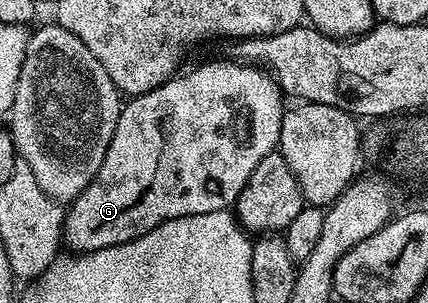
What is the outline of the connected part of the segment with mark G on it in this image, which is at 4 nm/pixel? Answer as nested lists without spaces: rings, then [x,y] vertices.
[[[240,61],[228,62],[201,63],[186,75],[178,73],[163,85],[132,96],[122,106],[99,173],[65,211],[63,243],[70,252],[123,245],[172,219],[224,211],[236,204],[243,185],[255,173],[255,165],[267,153],[278,150],[287,103],[268,71]]]

